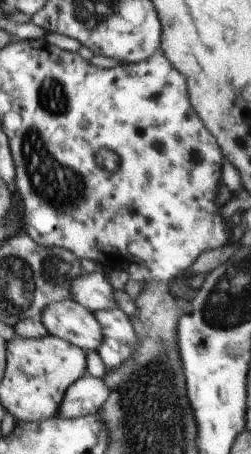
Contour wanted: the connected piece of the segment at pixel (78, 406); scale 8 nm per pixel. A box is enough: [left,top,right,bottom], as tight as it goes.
[58,377,109,420]

